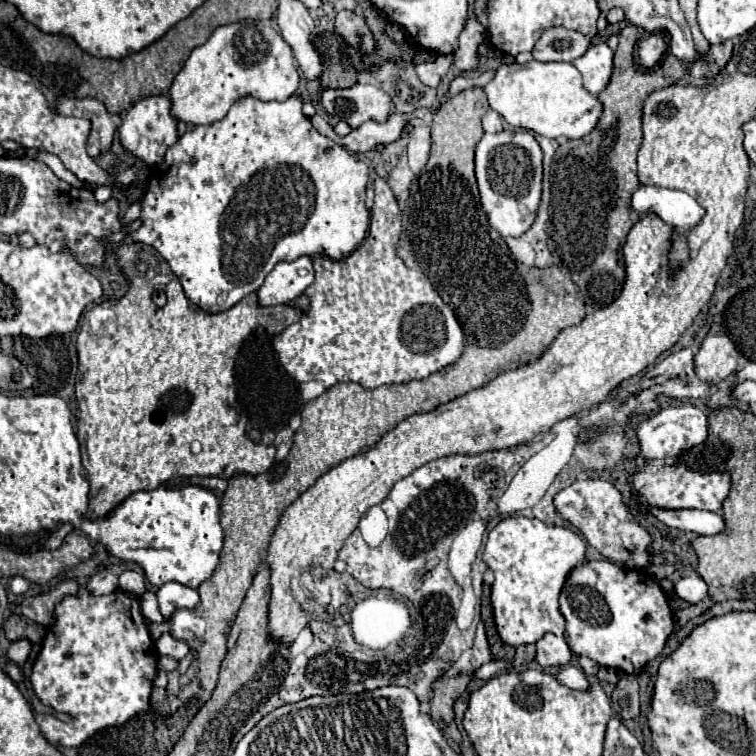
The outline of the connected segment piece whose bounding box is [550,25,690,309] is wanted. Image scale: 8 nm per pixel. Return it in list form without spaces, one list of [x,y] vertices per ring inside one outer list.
[[[628,25],[618,33],[620,43],[614,53],[612,77],[608,87],[598,93],[604,107],[600,123],[586,137],[560,143],[552,159],[550,247],[554,245],[562,265],[580,287],[582,297],[596,309],[610,305],[624,285],[624,261],[620,247],[624,245],[630,227],[638,221],[638,213],[630,207],[630,197],[640,187],[636,177],[636,153],[642,143],[642,101],[652,91],[676,83],[690,67],[674,55],[666,55],[660,67],[640,71],[634,61],[634,45],[640,33],[642,29],[636,25]]]

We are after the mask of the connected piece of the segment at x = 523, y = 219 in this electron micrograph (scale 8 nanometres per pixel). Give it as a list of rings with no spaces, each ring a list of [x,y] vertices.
[[[530,131],[484,133],[476,147],[476,179],[482,209],[502,237],[520,237],[530,229],[542,193],[542,151]]]

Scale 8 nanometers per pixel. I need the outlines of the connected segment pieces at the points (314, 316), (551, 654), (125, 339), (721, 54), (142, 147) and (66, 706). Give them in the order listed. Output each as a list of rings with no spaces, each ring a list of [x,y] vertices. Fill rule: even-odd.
[[[376,177],[374,193],[370,233],[364,243],[342,261],[330,261],[326,257],[312,259],[316,279],[304,291],[310,299],[310,307],[296,323],[274,337],[278,361],[298,383],[322,381],[326,389],[336,383],[358,383],[364,389],[410,383],[426,379],[428,375],[452,365],[464,353],[464,335],[450,307],[442,301],[422,269],[406,267],[406,263],[396,255],[396,243],[402,233],[402,211],[388,181]]]
[[[548,633],[536,643],[536,647],[538,647],[536,661],[544,669],[548,669],[548,667],[564,667],[572,659],[572,651],[570,651],[564,637],[556,637],[556,635]]]
[[[124,243],[116,249],[116,261],[120,271],[124,273],[126,281],[130,283],[124,299],[116,301],[114,307],[108,309],[108,319],[104,321],[86,321],[78,333],[76,339],[76,349],[78,349],[78,377],[76,379],[76,401],[78,401],[78,409],[80,409],[80,417],[78,417],[78,439],[84,451],[82,457],[82,467],[86,471],[86,479],[90,483],[90,509],[86,513],[86,517],[90,521],[94,519],[104,519],[112,513],[112,509],[122,503],[126,497],[130,497],[136,491],[148,491],[148,489],[158,489],[160,485],[168,483],[170,479],[176,477],[222,477],[222,479],[232,479],[236,475],[260,475],[266,473],[268,467],[274,461],[274,447],[266,447],[266,445],[254,445],[246,433],[246,419],[238,415],[238,411],[234,409],[234,395],[236,395],[236,383],[234,383],[234,359],[236,353],[240,349],[240,343],[252,333],[252,329],[256,329],[258,325],[262,325],[266,321],[266,309],[258,305],[258,297],[256,293],[250,293],[248,297],[244,297],[242,301],[238,301],[234,307],[230,307],[228,311],[216,313],[216,315],[208,315],[204,311],[200,311],[194,303],[190,303],[184,295],[182,289],[170,289],[170,285],[178,283],[176,275],[170,271],[168,263],[164,261],[164,257],[160,257],[160,253],[150,247],[150,245],[142,245],[142,243]],[[156,289],[164,289],[168,295],[168,303],[166,307],[156,307],[150,299],[152,291]],[[198,441],[202,445],[202,451],[194,453],[192,451],[192,443]]]
[[[728,41],[728,43],[722,43],[722,45],[714,45],[712,49],[710,49],[710,55],[708,55],[708,61],[714,61],[714,63],[718,63],[718,65],[726,65],[728,63],[728,59],[732,57],[732,51],[734,51],[734,45],[732,45],[732,41]]]
[[[152,95],[144,97],[138,103],[132,105],[132,109],[124,115],[124,121],[120,125],[120,141],[122,145],[142,159],[146,165],[158,165],[164,159],[164,153],[168,147],[172,147],[178,139],[178,121],[172,115],[172,101],[164,95]]]
[[[86,585],[78,589],[78,595],[66,595],[54,607],[54,623],[46,627],[42,637],[42,649],[34,661],[30,683],[38,699],[58,713],[72,717],[70,723],[58,719],[38,719],[42,735],[52,745],[80,747],[98,731],[120,727],[130,719],[142,719],[150,711],[150,693],[158,673],[158,653],[154,639],[142,615],[140,597],[128,591],[116,589],[108,595],[92,595]]]

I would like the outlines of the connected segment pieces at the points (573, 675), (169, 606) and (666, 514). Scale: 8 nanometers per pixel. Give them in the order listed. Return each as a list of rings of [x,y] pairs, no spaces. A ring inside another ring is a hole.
[[[572,665],[564,667],[562,671],[558,671],[556,677],[558,677],[560,683],[564,683],[570,689],[576,689],[576,691],[588,691],[590,689],[590,681],[586,679],[586,675],[580,669],[572,667]]]
[[[176,581],[164,583],[156,591],[156,597],[158,597],[160,613],[164,615],[164,619],[170,619],[176,609],[182,609],[182,607],[194,609],[200,603],[200,597],[198,597],[196,589],[184,587],[182,583],[176,583]]]
[[[652,509],[652,515],[670,529],[696,531],[700,535],[718,535],[726,527],[722,513],[710,513],[698,509],[680,509],[680,511]]]

